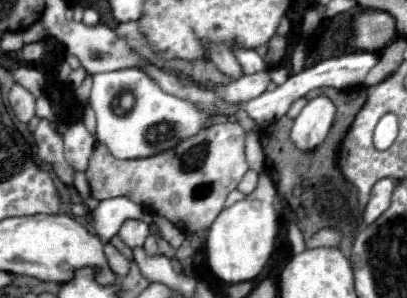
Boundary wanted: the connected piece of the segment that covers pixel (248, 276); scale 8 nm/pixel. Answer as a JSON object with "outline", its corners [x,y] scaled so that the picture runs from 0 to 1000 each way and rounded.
{"outline":[[[639,584],[634,631],[609,651],[595,678],[580,678],[575,691],[545,705],[511,779],[506,812],[506,872],[516,906],[550,946],[604,946],[624,940],[644,899],[654,893],[668,839],[673,805],[683,785],[683,725],[673,711],[673,611],[658,584]]]}

